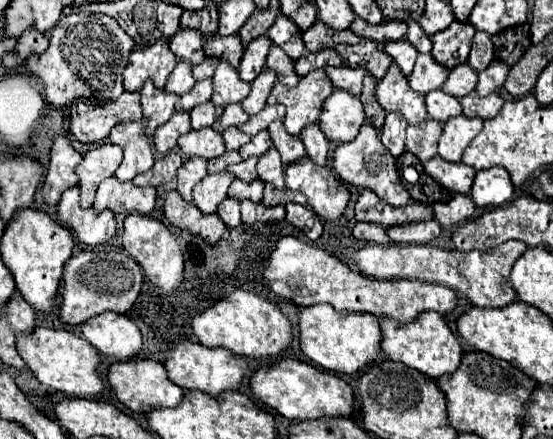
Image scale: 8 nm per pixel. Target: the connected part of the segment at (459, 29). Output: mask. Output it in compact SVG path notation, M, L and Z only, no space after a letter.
M453 22L449 28L437 32L433 40L431 54L437 62L445 64L447 68L455 68L467 62L467 54L471 50L475 28L471 22Z

